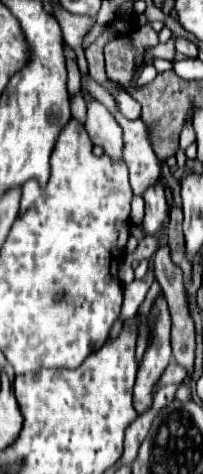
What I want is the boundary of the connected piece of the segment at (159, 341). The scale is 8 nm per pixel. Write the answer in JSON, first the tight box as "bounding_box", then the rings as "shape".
{"bounding_box":[134,295,172,413],"shape":[[[158,295],[154,305],[160,309],[156,327],[154,327],[154,337],[150,347],[144,353],[144,359],[138,369],[136,385],[134,385],[134,409],[138,413],[144,413],[152,405],[152,387],[168,367],[172,359],[170,351],[170,313],[166,307],[164,295]]]}

